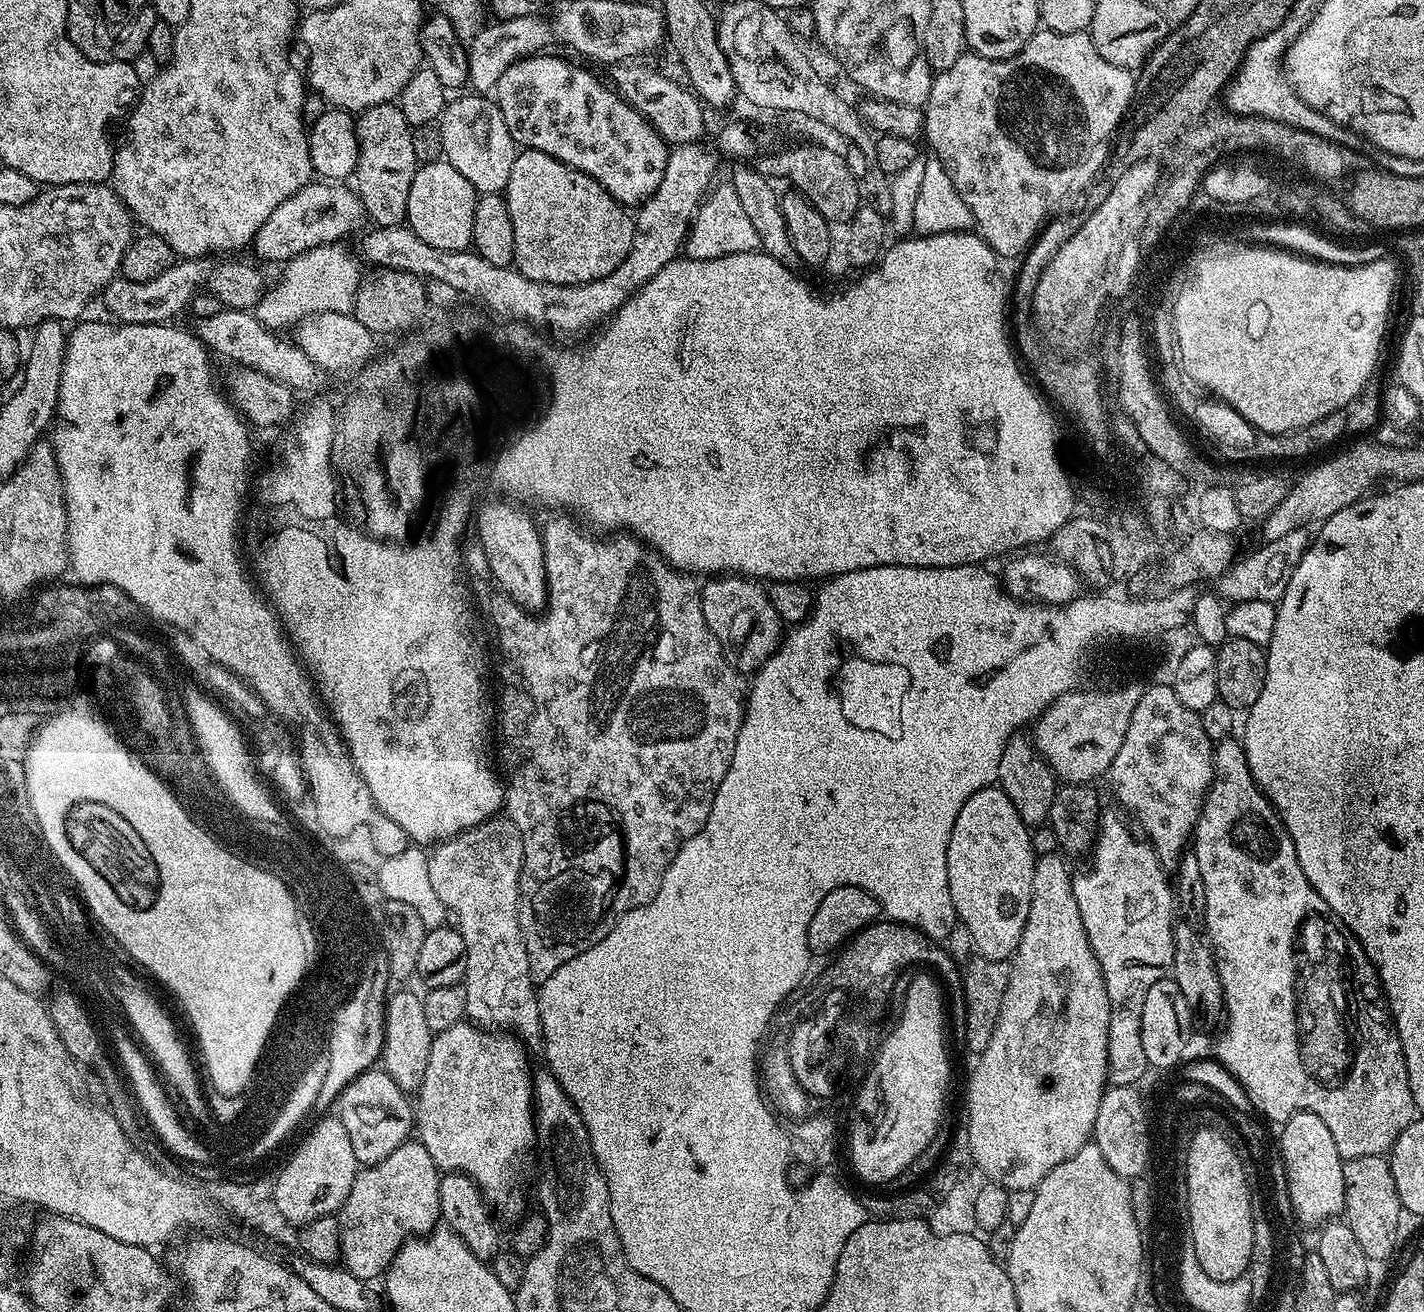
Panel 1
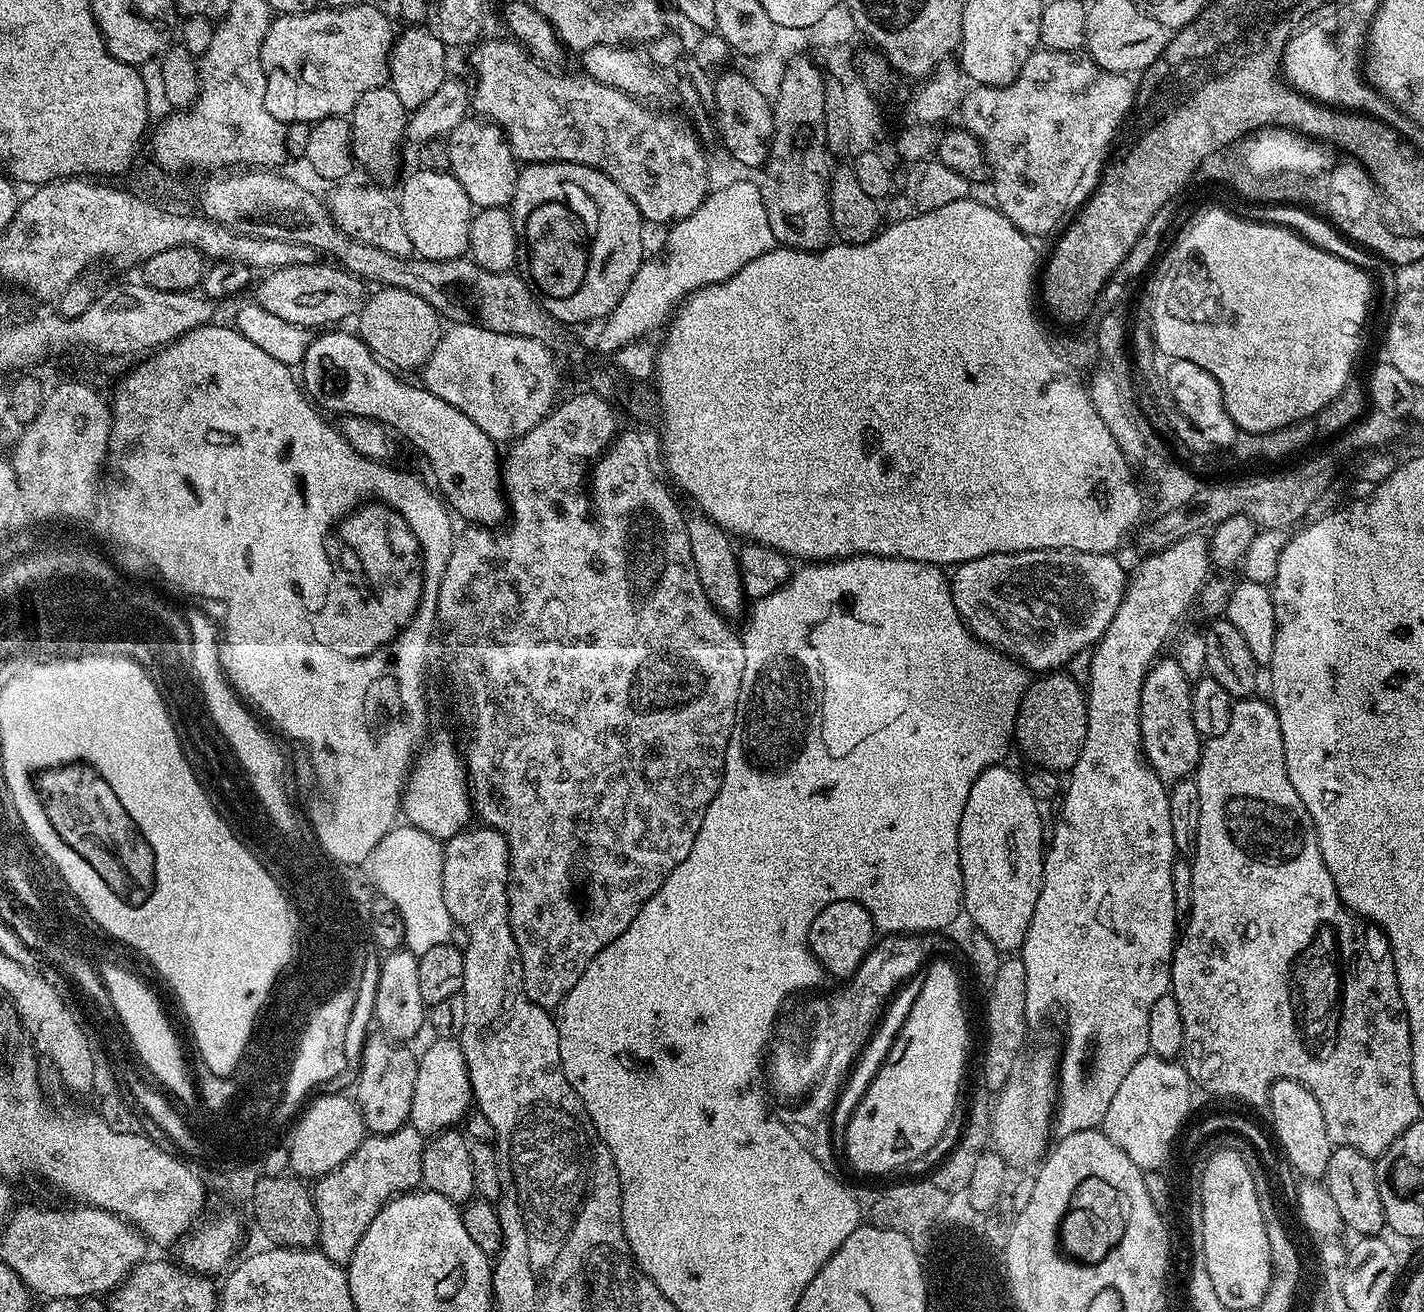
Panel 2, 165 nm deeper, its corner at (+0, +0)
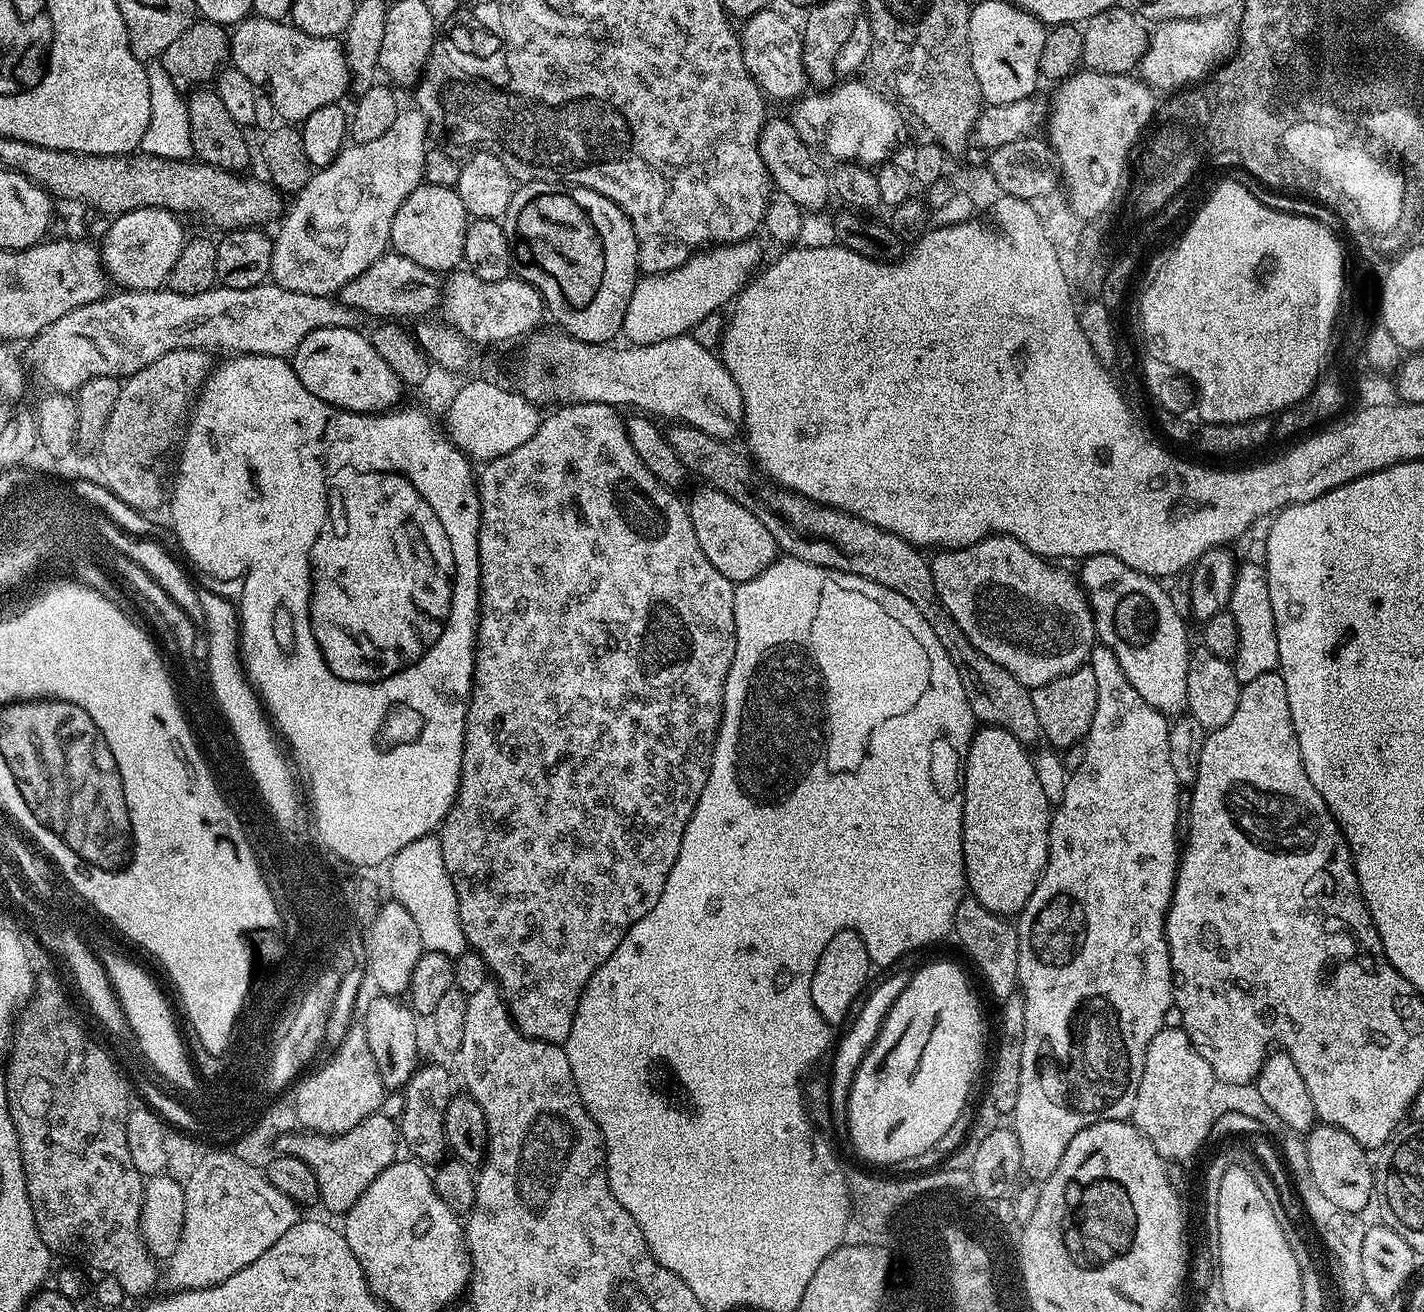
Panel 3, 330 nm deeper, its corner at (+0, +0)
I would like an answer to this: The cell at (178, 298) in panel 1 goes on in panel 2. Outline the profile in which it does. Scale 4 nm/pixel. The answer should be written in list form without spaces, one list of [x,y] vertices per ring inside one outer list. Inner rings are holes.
[[[342,182],[333,185],[333,188],[326,196],[326,207],[333,221],[348,236],[360,239],[363,244],[370,246],[378,246],[380,250],[394,257],[402,257],[411,259],[415,252],[413,250],[413,242],[410,236],[406,234],[406,226],[402,220],[401,208],[399,201],[378,189],[374,184],[366,186],[364,184],[352,184],[353,182]]]

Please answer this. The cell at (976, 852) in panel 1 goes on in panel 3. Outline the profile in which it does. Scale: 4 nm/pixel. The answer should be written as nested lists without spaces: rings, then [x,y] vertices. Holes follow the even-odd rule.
[[[977,727],[962,769],[964,785],[964,878],[967,891],[986,910],[1008,918],[1019,914],[1048,865],[1048,827],[1053,809],[1046,800],[1029,749],[1005,728]]]

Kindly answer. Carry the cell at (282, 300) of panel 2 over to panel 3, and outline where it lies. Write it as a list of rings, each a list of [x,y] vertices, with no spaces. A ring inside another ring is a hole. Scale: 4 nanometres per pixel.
[[[391,250],[380,256],[378,262],[370,266],[370,270],[362,270],[358,278],[354,278],[338,293],[339,300],[356,312],[365,317],[386,316],[382,318],[427,317],[432,311],[435,313],[439,309],[441,297],[442,280],[437,273],[426,270],[418,266],[418,262],[410,262],[410,258]]]

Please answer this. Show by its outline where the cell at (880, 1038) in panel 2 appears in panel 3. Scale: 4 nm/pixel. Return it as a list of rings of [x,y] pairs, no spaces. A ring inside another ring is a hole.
[[[889,971],[885,975],[889,976],[872,993],[869,991],[863,997],[862,1003],[859,1005],[859,1008],[861,1007],[860,1013],[858,1013],[859,1008],[855,1013],[855,1016],[857,1015],[856,1021],[854,1021],[854,1016],[851,1023],[847,1025],[847,1028],[849,1027],[848,1033],[841,1040],[839,1037],[838,1043],[835,1045],[834,1053],[836,1052],[836,1057],[832,1060],[832,1076],[830,1075],[830,1087],[828,1089],[828,1111],[831,1115],[831,1127],[836,1132],[837,1130],[840,1131],[841,1134],[847,1133],[848,1130],[848,1095],[852,1089],[852,1083],[856,1077],[858,1066],[864,1060],[865,1054],[872,1049],[872,1044],[878,1038],[885,1018],[890,1014],[894,1002],[898,1002],[898,994],[902,994],[902,990],[906,990],[908,985],[909,973],[907,971],[896,971]]]

